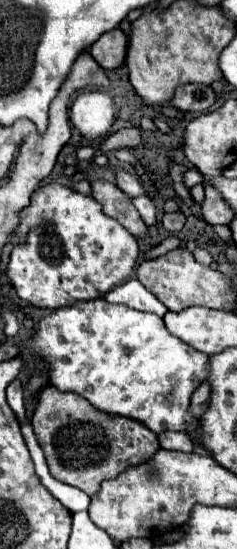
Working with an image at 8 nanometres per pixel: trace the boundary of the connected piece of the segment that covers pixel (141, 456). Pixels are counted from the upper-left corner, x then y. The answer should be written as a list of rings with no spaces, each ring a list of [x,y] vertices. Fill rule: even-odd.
[[[46,386],[40,392],[36,410],[32,414],[32,428],[40,448],[44,450],[50,474],[60,482],[80,488],[88,496],[94,496],[104,480],[116,478],[124,470],[150,460],[160,446],[176,452],[194,450],[194,442],[184,432],[162,432],[156,436],[144,424],[132,418],[104,414],[88,404],[88,400],[84,400],[80,394],[60,392],[54,386]]]

